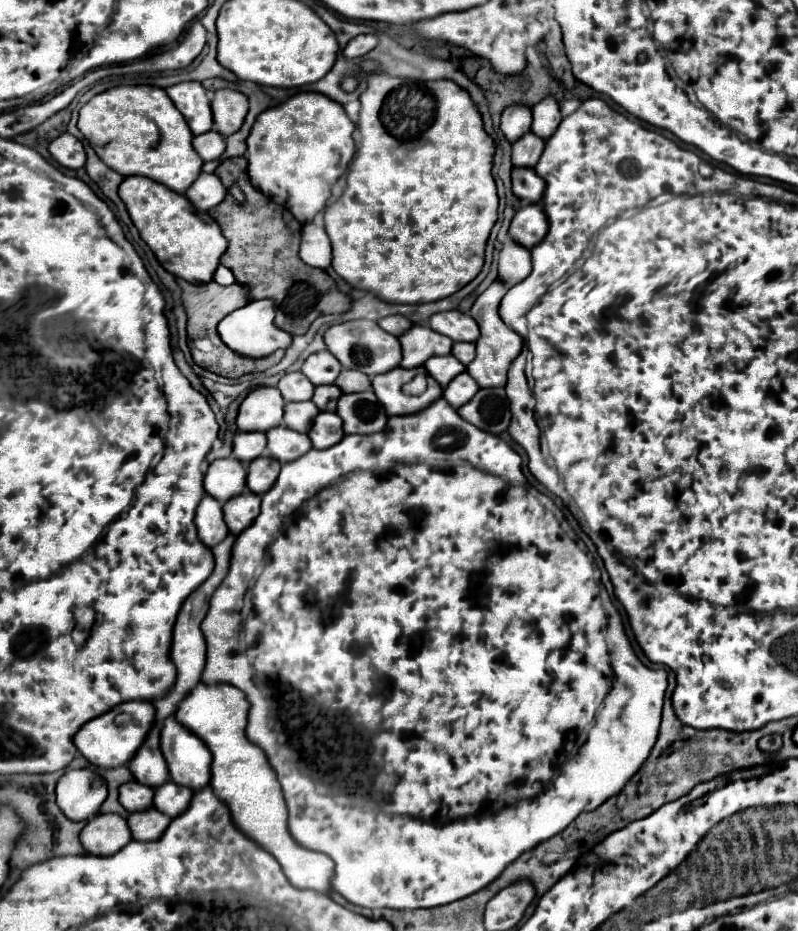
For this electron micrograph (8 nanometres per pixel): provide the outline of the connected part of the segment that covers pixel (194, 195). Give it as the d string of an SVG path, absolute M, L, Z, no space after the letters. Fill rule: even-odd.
M201 172L199 178L189 186L185 196L191 200L191 204L197 210L211 210L219 202L223 202L227 190L223 188L221 180L215 174Z

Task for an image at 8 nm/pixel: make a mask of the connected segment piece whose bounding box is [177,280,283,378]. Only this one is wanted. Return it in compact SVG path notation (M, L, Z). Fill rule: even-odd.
M177 280L177 284L183 290L183 306L187 312L187 344L189 344L191 356L193 356L197 366L201 366L209 372L215 372L219 376L239 378L239 376L249 374L249 372L263 372L263 370L275 366L283 358L283 350L277 350L275 354L271 354L267 358L257 358L257 360L235 358L235 354L231 354L231 350L227 350L227 346L223 346L223 342L219 342L219 338L215 334L215 326L219 324L219 318L225 318L231 310L245 306L249 302L245 286L239 286L239 284L219 286L217 282L191 284L185 280Z

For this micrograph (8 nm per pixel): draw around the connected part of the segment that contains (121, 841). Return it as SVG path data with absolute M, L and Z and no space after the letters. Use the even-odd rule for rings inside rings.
M97 814L87 822L79 836L83 848L91 856L111 856L131 842L131 832L119 814Z

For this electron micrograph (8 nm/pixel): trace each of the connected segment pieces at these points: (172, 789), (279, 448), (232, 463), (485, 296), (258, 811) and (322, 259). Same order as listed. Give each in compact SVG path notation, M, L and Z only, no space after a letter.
M167 782L155 788L155 796L153 796L153 806L157 810L161 810L163 814L169 814L171 818L179 816L183 810L187 810L189 802L191 802L193 790L179 786L175 782Z
M277 426L265 432L267 434L267 452L271 458L277 458L281 464L301 458L311 450L311 440L307 434L299 434L287 426Z
M223 458L209 464L209 470L203 480L203 488L209 496L213 496L217 502L227 502L229 498L243 494L247 484L247 470L245 466L235 458Z
M499 278L493 280L493 284L475 300L475 304L469 310L469 316L479 324L481 336L475 342L477 346L477 358L467 366L467 372L477 380L481 388L495 388L495 386L505 386L507 382L507 370L513 358L519 356L523 348L523 340L519 334L515 334L511 328L505 326L505 322L499 318L499 302L505 296L507 286L499 282Z
M199 682L189 694L187 698L183 698L183 702L179 702L179 708L175 712L175 718L189 728L195 736L199 736L207 748L213 754L213 762L211 762L211 782L209 786L215 790L217 798L223 798L223 802L227 802L229 810L231 810L231 818L233 824L255 844L259 844L263 850L267 850L269 854L273 854L277 858L277 862L283 868L283 874L287 876L287 880L301 890L317 890L317 892L327 892L331 886L331 874L333 874L333 860L321 852L313 852L307 850L303 846L299 846L289 830L287 830L287 806L283 800L283 792L281 786L277 782L277 776L273 772L273 768L269 766L265 754L259 750L259 746L255 746L253 742L247 740L245 736L245 726L247 726L247 712L249 712L249 702L247 696L229 684L203 684Z
M307 224L303 228L299 256L313 268L327 270L331 266L331 242L323 226Z

